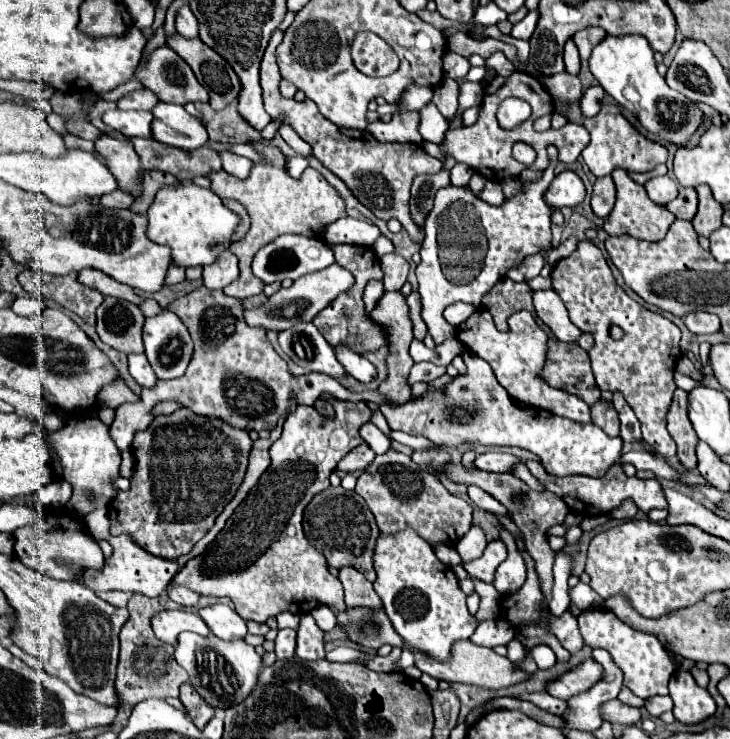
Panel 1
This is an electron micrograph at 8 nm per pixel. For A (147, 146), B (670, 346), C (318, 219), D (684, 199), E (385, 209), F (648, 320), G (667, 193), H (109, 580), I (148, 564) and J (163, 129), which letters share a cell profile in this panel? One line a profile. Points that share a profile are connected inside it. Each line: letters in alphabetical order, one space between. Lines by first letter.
A
B F
C
D
E
G
H I
J

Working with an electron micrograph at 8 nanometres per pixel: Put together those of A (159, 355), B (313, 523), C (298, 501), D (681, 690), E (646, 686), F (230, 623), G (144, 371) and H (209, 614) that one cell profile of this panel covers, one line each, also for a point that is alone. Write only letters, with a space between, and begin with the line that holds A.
A
B
C
D
E
F H
G

